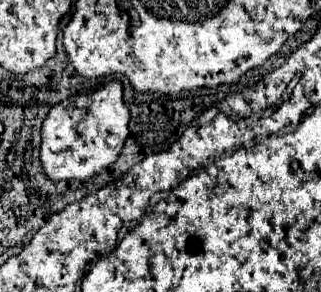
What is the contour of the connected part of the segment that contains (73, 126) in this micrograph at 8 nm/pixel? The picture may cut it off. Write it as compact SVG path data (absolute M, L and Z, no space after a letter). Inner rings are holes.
M110 80L90 94L96 96L90 96L90 100L84 104L78 104L72 98L56 104L44 122L40 160L48 178L54 182L92 178L118 158L124 140L130 134L130 110L124 102L122 82ZM68 106L72 106L72 112L68 112Z

